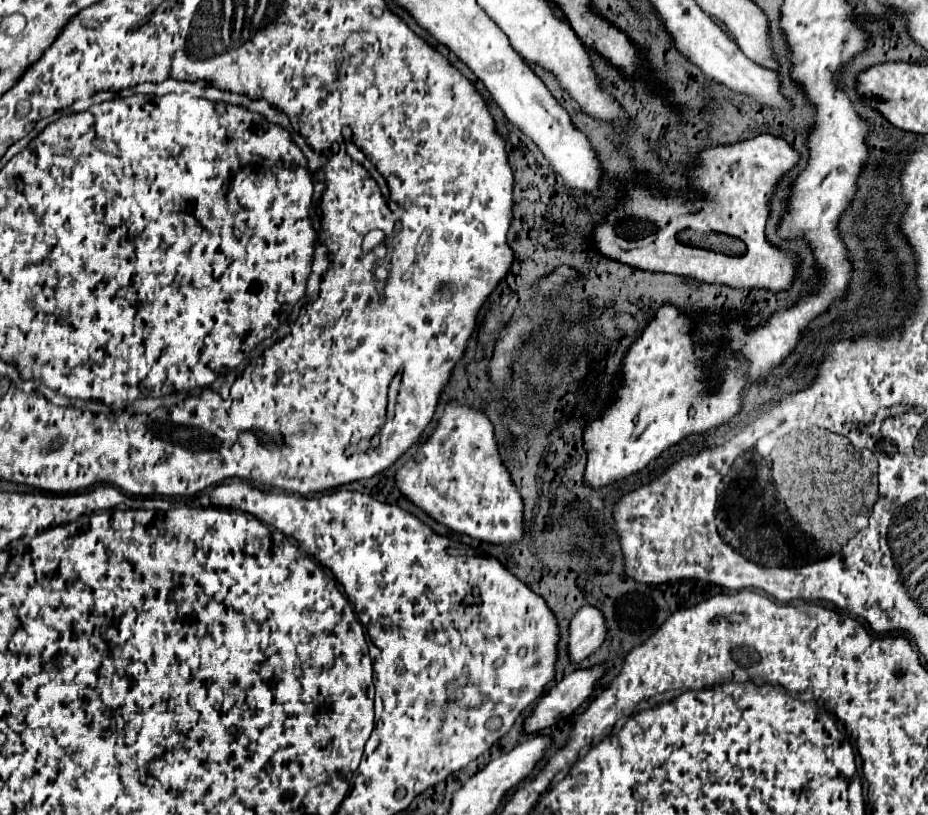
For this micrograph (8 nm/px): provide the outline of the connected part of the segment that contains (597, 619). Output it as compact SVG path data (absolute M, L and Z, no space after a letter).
M584 605L570 623L570 659L574 663L586 659L590 653L600 649L606 635L608 627L604 613L594 605Z

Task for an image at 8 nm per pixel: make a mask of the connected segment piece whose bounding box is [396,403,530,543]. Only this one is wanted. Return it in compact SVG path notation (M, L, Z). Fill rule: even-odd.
M450 403L444 417L438 421L438 427L420 449L420 455L416 459L410 459L396 473L396 483L412 503L422 507L430 517L444 523L456 533L466 533L488 543L520 543L530 535L524 523L524 501L510 477L510 471L500 459L498 445L492 433L492 423L480 411Z

